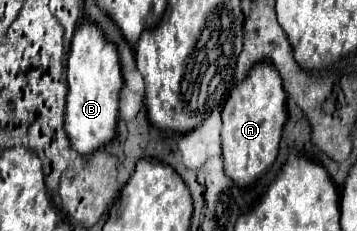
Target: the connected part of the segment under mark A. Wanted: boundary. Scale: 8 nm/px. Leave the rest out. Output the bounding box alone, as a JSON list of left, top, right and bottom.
[221,62,287,186]

